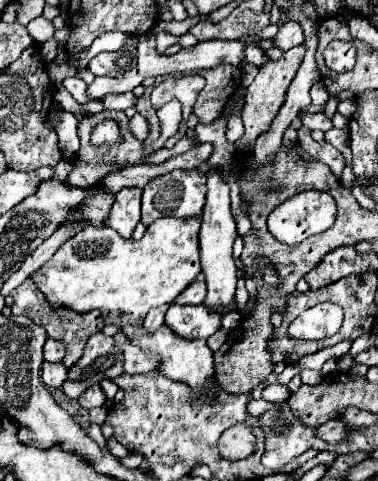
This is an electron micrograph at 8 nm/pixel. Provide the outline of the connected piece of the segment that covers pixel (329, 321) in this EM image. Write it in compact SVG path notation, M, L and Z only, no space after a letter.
M315 305L289 325L289 335L295 339L313 339L313 335L317 335L317 339L323 339L323 335L331 337L339 331L341 321L343 309L339 309L339 305Z

